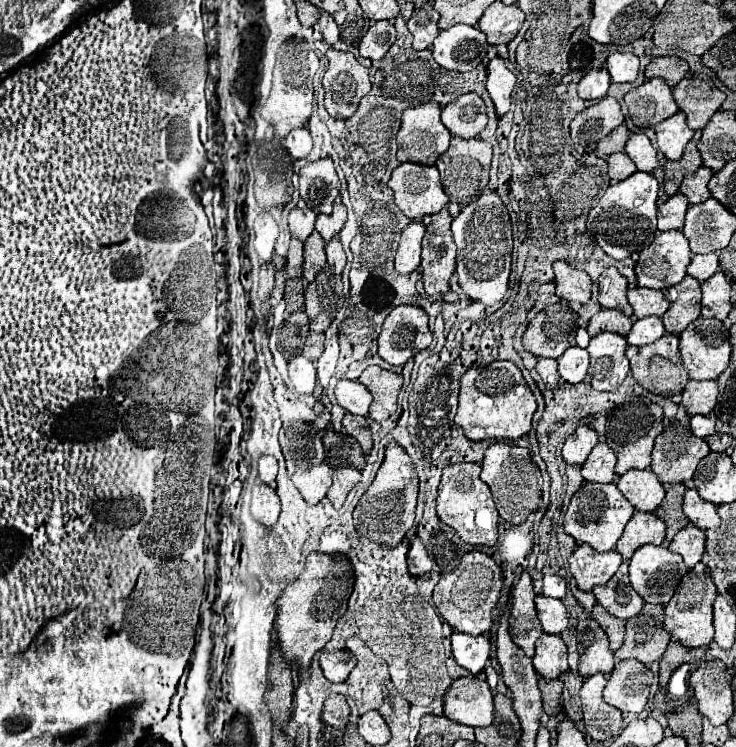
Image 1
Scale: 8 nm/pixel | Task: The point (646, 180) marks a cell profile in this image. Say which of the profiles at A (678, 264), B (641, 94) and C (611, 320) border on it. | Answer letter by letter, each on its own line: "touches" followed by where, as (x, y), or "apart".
A: touches (650, 243)
B: apart
C: apart

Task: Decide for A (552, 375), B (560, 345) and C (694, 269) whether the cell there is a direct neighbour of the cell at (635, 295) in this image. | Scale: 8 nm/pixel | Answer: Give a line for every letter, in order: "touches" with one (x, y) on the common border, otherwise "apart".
A: apart
B: apart
C: apart

